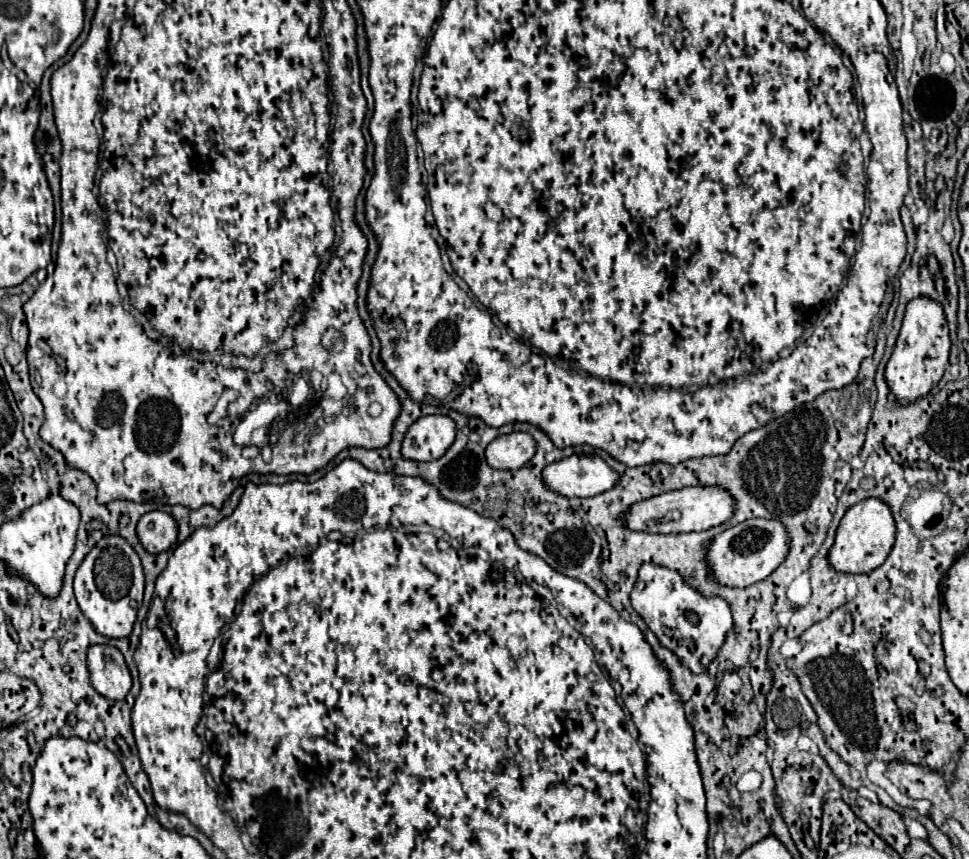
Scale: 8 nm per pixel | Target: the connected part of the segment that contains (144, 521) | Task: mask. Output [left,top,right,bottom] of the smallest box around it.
[136,511,178,555]

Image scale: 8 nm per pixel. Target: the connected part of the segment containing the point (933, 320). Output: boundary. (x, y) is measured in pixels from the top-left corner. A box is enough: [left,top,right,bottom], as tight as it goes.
[886,297,950,401]

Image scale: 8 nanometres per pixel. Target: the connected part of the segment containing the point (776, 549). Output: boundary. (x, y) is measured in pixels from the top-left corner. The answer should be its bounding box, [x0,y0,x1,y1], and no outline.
[708,519,790,587]

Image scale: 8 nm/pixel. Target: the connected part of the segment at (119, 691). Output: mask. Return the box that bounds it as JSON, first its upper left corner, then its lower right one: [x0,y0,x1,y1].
[88,645,132,701]

